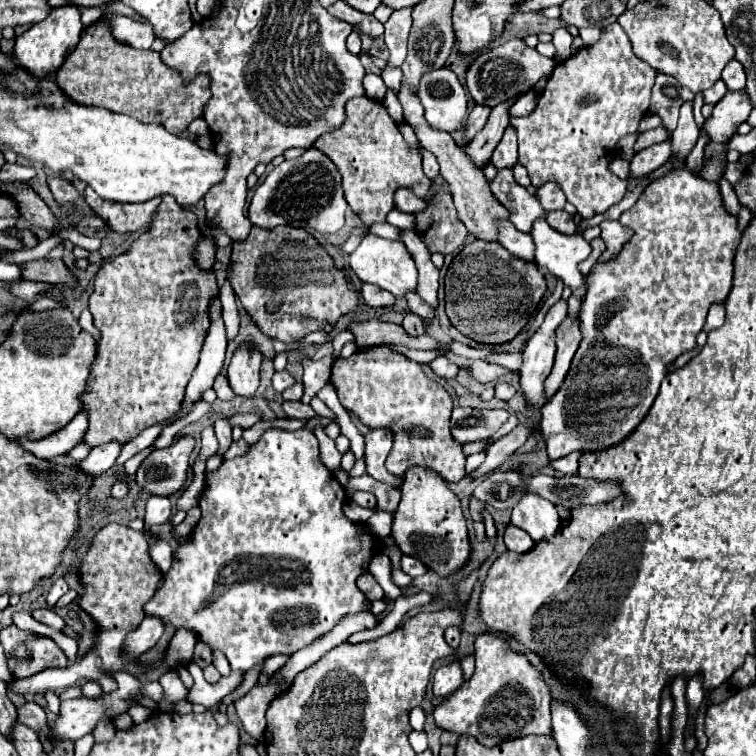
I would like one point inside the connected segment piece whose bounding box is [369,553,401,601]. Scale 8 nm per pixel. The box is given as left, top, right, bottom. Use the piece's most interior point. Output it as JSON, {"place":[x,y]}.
{"place":[380,568]}

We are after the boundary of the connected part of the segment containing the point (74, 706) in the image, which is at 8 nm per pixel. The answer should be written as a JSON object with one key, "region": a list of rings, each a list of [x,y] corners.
{"region":[[[115,671],[113,677],[115,677],[115,681],[119,683],[119,686],[112,693],[103,693],[97,698],[83,696],[77,699],[61,701],[59,719],[55,721],[55,727],[51,727],[53,747],[57,745],[57,739],[79,739],[79,737],[91,733],[99,721],[113,721],[115,717],[127,713],[131,707],[141,705],[143,699],[151,699],[151,701],[157,703],[163,697],[163,687],[157,681],[141,681],[141,679],[137,679],[137,677],[133,677],[133,675],[125,673],[125,671]]]}

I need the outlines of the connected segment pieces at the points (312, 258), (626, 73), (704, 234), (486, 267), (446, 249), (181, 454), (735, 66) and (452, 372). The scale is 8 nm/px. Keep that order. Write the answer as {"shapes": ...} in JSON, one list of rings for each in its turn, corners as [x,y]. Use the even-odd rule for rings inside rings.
{"shapes":[[[[253,225],[247,239],[233,243],[231,259],[235,261],[235,265],[233,271],[227,273],[227,277],[231,279],[231,285],[239,295],[243,307],[267,337],[275,337],[283,343],[293,343],[317,329],[331,331],[341,315],[357,309],[357,293],[347,285],[343,271],[333,265],[333,259],[305,229],[291,225],[259,229]]],[[[617,21],[601,29],[601,37],[595,45],[583,47],[579,53],[575,53],[575,57],[557,63],[543,93],[539,95],[535,111],[529,117],[509,119],[517,131],[519,163],[529,171],[531,183],[537,187],[547,181],[561,183],[567,201],[577,207],[583,219],[605,213],[613,203],[621,201],[627,181],[621,181],[609,173],[607,165],[617,157],[617,141],[629,133],[635,133],[639,121],[645,117],[651,103],[653,81],[655,69],[635,57],[631,41]]],[[[675,169],[671,173],[667,173],[665,177],[661,179],[655,179],[651,181],[645,191],[641,193],[641,197],[637,199],[637,203],[627,209],[621,217],[619,217],[619,223],[627,229],[633,231],[631,239],[627,241],[627,245],[623,245],[623,249],[611,259],[611,261],[605,261],[605,263],[597,263],[593,265],[591,273],[585,275],[585,297],[583,297],[583,305],[581,305],[581,313],[579,313],[579,329],[581,329],[581,345],[571,361],[571,369],[569,369],[569,375],[565,377],[561,389],[541,407],[541,435],[543,435],[543,441],[545,441],[545,447],[547,447],[547,455],[549,459],[559,459],[559,457],[565,457],[573,451],[597,451],[597,449],[607,449],[619,441],[623,441],[639,423],[641,419],[645,417],[645,413],[649,411],[649,407],[653,405],[655,397],[657,397],[657,391],[659,391],[659,385],[663,381],[663,377],[667,375],[667,365],[677,359],[681,353],[685,351],[691,351],[697,347],[695,343],[695,337],[697,333],[703,329],[703,323],[705,323],[705,315],[709,311],[709,305],[713,303],[723,303],[731,291],[731,281],[733,281],[733,259],[735,259],[735,251],[737,251],[737,245],[741,241],[741,231],[739,231],[739,225],[737,225],[737,215],[729,213],[723,205],[723,197],[721,197],[721,191],[719,191],[719,185],[713,183],[713,181],[703,181],[703,177],[699,177],[699,173],[693,173],[689,169]]],[[[471,241],[451,261],[445,275],[445,301],[447,317],[453,327],[477,343],[505,343],[513,339],[535,313],[543,293],[545,277],[531,261],[523,261],[499,243]],[[473,273],[473,281],[471,281]]],[[[439,189],[433,195],[433,199],[427,203],[427,209],[423,213],[417,213],[417,233],[419,233],[421,241],[427,245],[427,249],[431,253],[439,251],[439,253],[447,255],[447,253],[453,253],[453,251],[463,247],[463,239],[467,235],[467,227],[457,219],[457,211],[453,207],[453,199],[451,199],[449,191]]],[[[183,435],[179,437],[171,447],[167,449],[159,449],[155,453],[151,453],[143,463],[141,467],[137,469],[137,485],[151,493],[151,495],[171,495],[175,493],[177,489],[183,487],[185,483],[185,477],[189,473],[189,453],[193,451],[193,439],[189,435]]],[[[731,59],[725,69],[723,69],[723,75],[721,79],[725,81],[725,85],[733,91],[733,89],[743,89],[745,87],[745,71],[743,71],[743,65],[739,65],[739,61]]],[[[437,357],[435,361],[429,363],[429,367],[431,367],[439,377],[443,377],[443,379],[455,379],[457,373],[459,373],[459,367],[453,365],[453,363],[449,363],[447,357]]]]}

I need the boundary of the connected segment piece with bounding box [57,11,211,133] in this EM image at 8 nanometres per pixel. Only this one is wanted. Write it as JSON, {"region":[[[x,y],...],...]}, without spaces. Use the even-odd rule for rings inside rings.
{"region":[[[109,11],[103,19],[83,29],[77,49],[57,69],[57,85],[77,103],[107,107],[113,113],[125,113],[143,123],[159,123],[171,133],[187,131],[193,119],[203,117],[203,109],[211,99],[207,75],[199,75],[189,85],[183,85],[179,71],[167,69],[157,51],[139,51],[115,41],[107,27],[111,15]]]}

